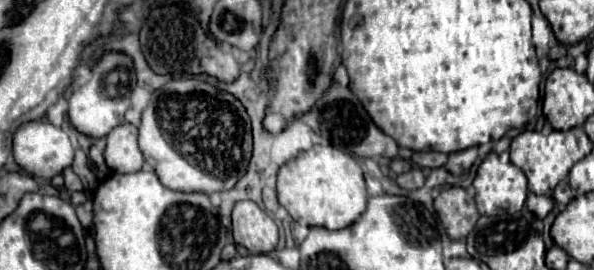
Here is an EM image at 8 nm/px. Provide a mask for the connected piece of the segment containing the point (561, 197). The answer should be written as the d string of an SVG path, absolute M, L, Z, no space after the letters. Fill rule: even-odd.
M561 180L561 182L557 184L555 192L553 192L553 200L555 200L557 204L569 204L569 202L573 200L573 196L575 196L575 192L571 190L571 186L569 186L567 180Z

